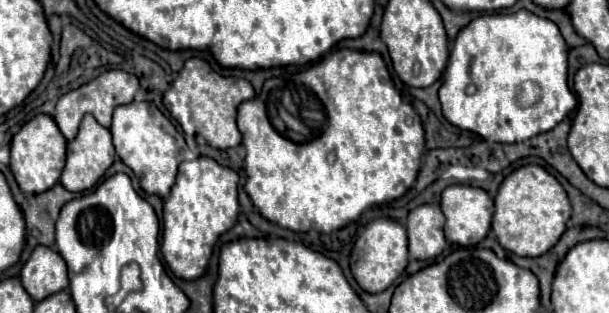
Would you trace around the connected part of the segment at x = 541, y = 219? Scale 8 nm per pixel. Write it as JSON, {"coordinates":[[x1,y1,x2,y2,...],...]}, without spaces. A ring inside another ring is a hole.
{"coordinates":[[524,165,502,181,494,198,492,229,506,251,520,257,538,257,556,245,560,235,566,231,570,213,572,207,568,195,558,179,540,165]]}

